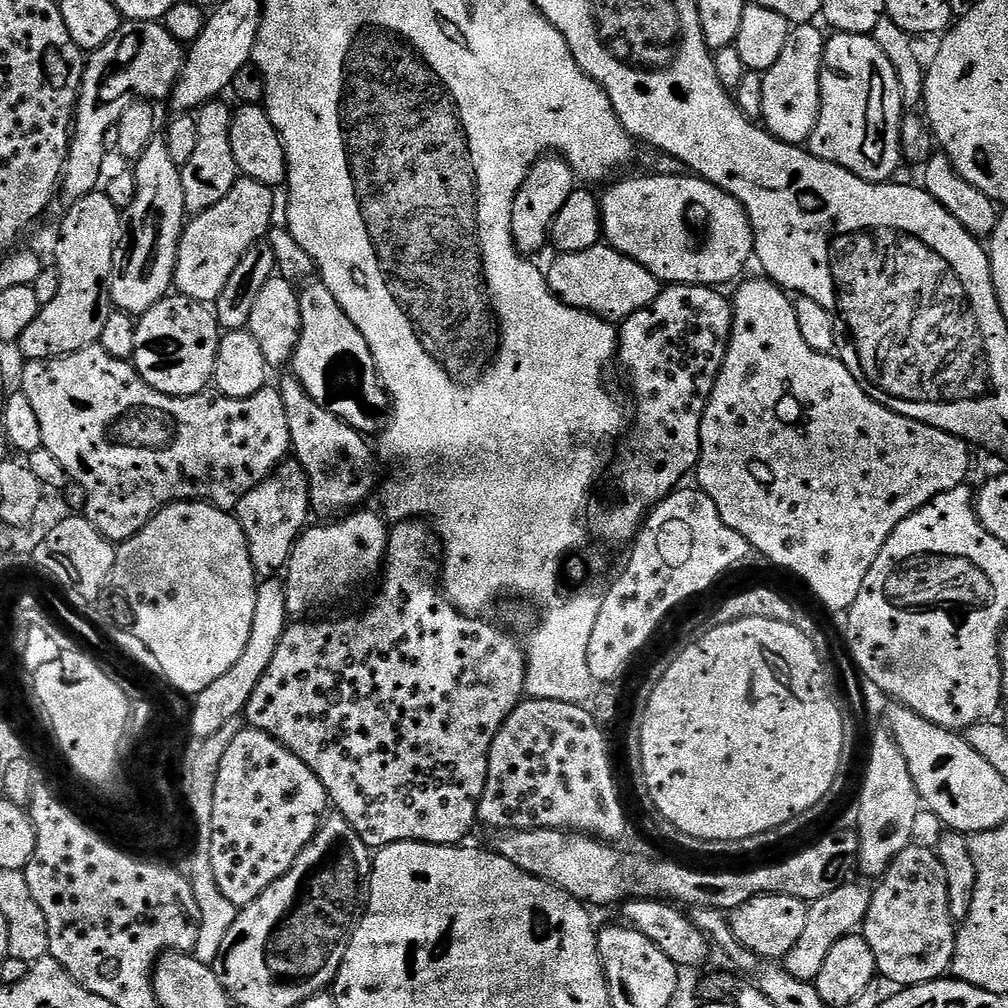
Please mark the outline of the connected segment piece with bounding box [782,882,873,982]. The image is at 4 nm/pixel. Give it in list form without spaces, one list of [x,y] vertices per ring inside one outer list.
[[[841,882],[834,890],[830,890],[830,894],[808,904],[808,917],[806,927],[802,929],[802,938],[794,942],[794,950],[790,950],[790,954],[786,954],[782,961],[782,967],[794,974],[794,978],[815,982],[818,970],[822,970],[834,942],[853,935],[863,925],[870,910],[873,889],[864,884],[848,883]]]

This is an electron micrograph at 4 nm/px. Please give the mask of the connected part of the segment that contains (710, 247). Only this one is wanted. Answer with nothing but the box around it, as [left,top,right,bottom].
[599,174,756,286]

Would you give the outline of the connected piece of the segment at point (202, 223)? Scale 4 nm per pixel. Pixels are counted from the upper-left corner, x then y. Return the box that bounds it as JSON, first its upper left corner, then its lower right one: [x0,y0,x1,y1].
[174,178,277,305]

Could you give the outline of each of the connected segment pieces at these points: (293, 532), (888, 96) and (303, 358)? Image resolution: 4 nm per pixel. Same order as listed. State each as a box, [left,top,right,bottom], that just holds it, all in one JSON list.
[[234,458,312,578],[806,32,905,184],[290,282,390,433]]

